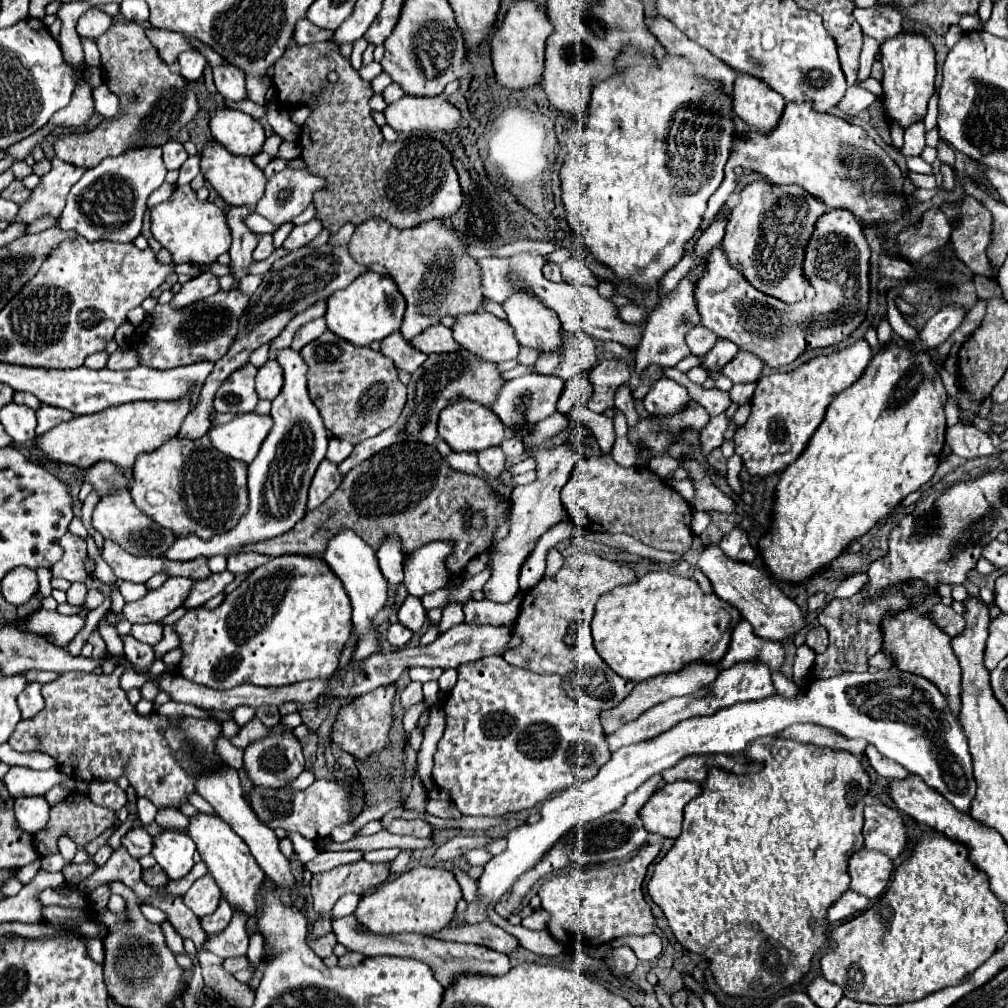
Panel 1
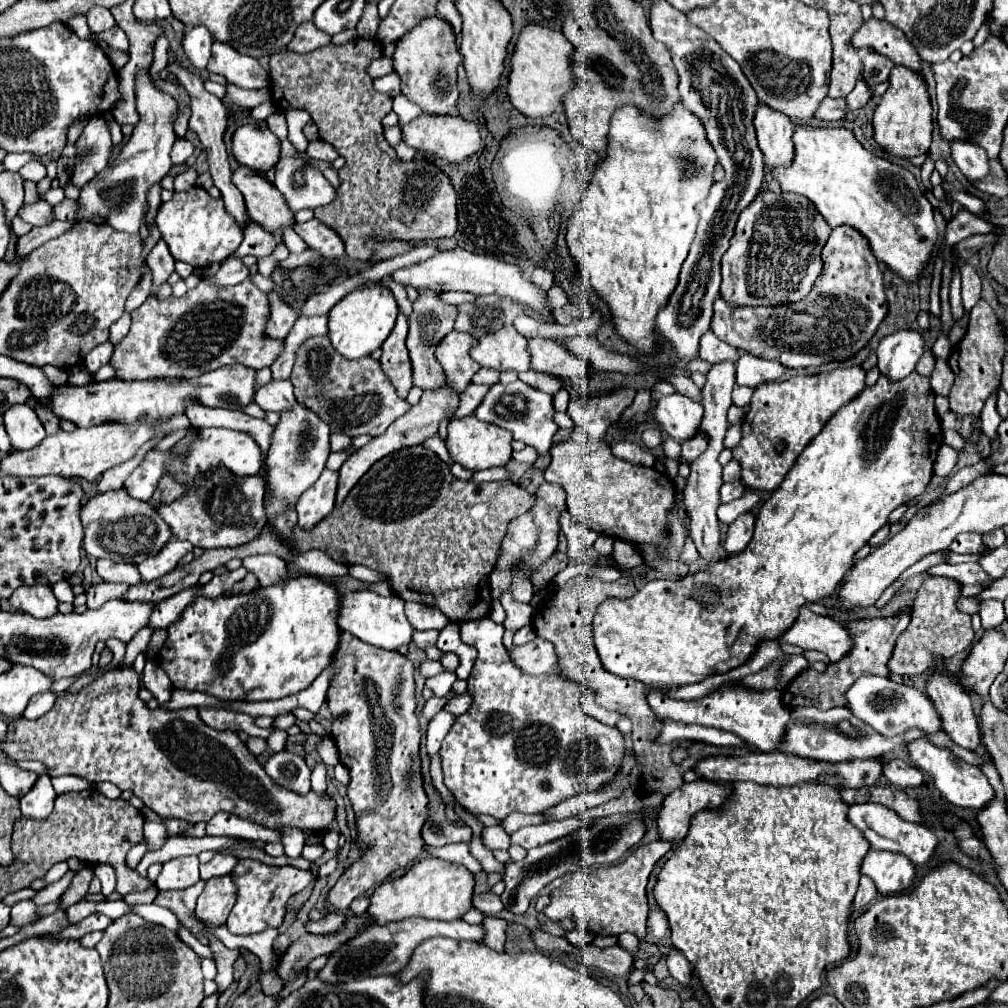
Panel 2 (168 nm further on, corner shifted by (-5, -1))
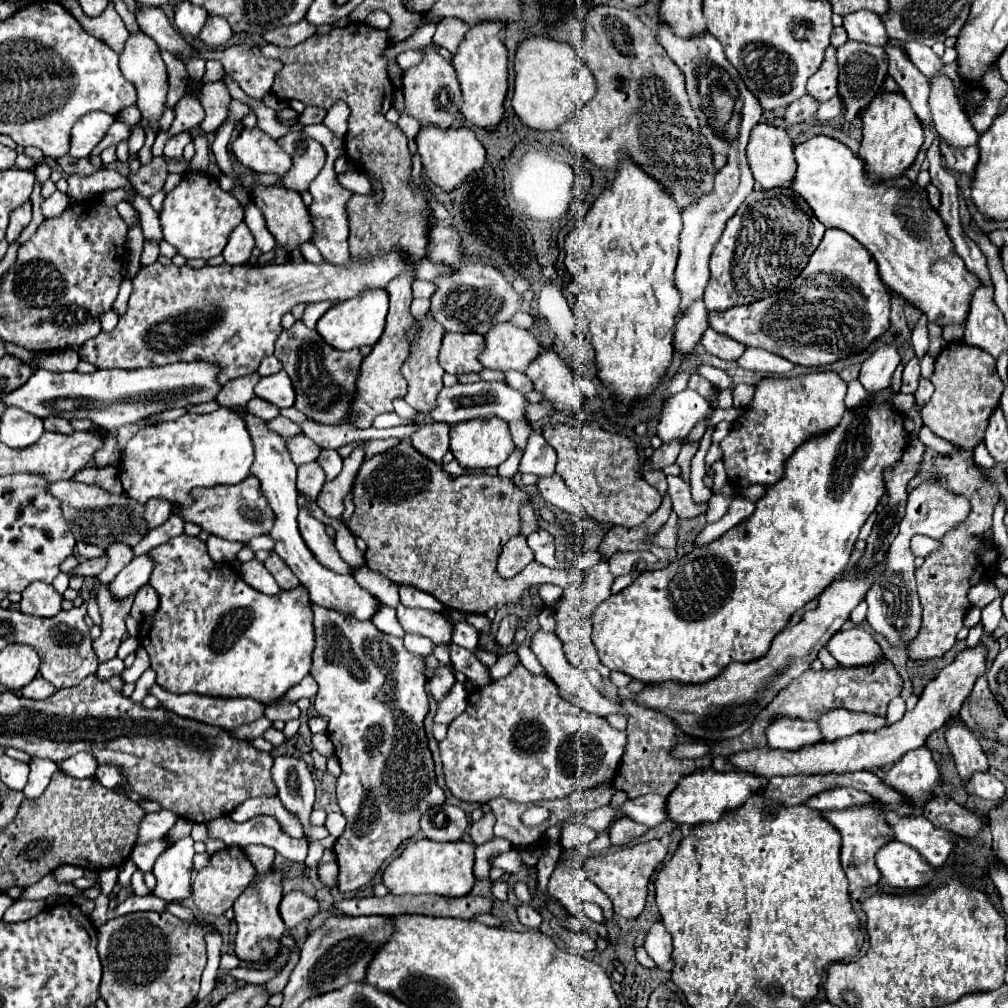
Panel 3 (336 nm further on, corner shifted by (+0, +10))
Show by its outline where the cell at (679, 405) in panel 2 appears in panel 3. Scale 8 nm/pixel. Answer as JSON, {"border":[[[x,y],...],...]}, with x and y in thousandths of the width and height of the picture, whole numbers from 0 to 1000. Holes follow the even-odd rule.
{"border":[[[681,385],[659,401],[653,421],[653,435],[659,440],[667,437],[681,437],[685,427],[704,411],[704,401],[692,393],[692,389]]]}

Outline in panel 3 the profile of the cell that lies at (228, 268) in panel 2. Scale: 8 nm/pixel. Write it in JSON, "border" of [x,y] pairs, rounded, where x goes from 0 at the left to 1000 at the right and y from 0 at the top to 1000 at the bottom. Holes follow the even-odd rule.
{"border":[[[240,220],[236,226],[226,236],[226,244],[222,246],[222,256],[226,262],[244,262],[246,256],[250,254],[254,240],[250,230],[246,228],[244,220]]]}

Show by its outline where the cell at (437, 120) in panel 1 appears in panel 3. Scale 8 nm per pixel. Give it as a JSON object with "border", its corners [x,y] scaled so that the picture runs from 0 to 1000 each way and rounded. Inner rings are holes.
{"border":[[[460,125],[452,127],[452,129],[444,127],[442,131],[438,131],[435,127],[417,127],[417,131],[413,135],[413,143],[415,143],[415,153],[419,157],[423,175],[442,190],[458,185],[462,181],[462,177],[468,171],[476,169],[482,161],[480,145],[474,141],[472,133]]]}

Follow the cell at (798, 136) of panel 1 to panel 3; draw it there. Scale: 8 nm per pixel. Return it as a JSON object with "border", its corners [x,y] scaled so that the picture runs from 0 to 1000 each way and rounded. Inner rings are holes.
{"border":[[[808,135],[802,141],[790,145],[788,155],[792,161],[792,169],[788,185],[784,187],[802,200],[808,214],[812,214],[812,218],[819,226],[831,226],[841,230],[867,254],[871,262],[871,272],[883,290],[897,296],[897,300],[911,306],[921,315],[921,319],[929,319],[935,325],[958,319],[962,310],[962,298],[966,294],[966,288],[974,284],[974,280],[962,268],[958,268],[954,256],[946,250],[946,244],[938,234],[935,216],[921,200],[919,188],[915,188],[909,181],[903,181],[899,175],[893,175],[891,179],[881,179],[877,183],[861,185],[857,179],[855,159],[845,153],[835,141],[821,135]]]}

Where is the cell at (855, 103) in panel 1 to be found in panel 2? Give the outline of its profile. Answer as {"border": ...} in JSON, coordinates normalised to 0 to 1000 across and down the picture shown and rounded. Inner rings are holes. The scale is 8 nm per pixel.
{"border":[[[820,96],[816,102],[814,102],[814,106],[813,106],[813,110],[811,110],[811,118],[818,118],[818,120],[828,120],[828,118],[836,118],[838,114],[840,114],[840,100],[838,98],[824,98],[824,96]]]}

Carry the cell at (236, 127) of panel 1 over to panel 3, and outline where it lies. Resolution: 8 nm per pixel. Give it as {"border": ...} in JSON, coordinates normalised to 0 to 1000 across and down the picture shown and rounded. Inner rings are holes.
{"border":[[[258,127],[240,129],[240,133],[232,139],[230,149],[240,165],[248,167],[250,171],[274,173],[276,181],[290,167],[288,155],[276,147],[274,139],[262,133]]]}

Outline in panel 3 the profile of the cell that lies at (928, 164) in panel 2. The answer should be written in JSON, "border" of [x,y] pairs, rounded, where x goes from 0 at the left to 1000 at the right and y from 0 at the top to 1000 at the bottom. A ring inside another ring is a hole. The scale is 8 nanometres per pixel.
{"border":[[[921,321],[921,331],[923,331],[923,345],[921,345],[921,353],[931,353],[935,345],[938,345],[938,337],[935,335],[935,325],[931,325],[931,321]]]}

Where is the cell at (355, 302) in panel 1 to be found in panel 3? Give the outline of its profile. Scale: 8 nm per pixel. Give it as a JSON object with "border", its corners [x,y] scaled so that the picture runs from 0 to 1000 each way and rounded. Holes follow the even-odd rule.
{"border":[[[381,288],[359,290],[359,294],[335,300],[313,321],[313,329],[333,347],[349,347],[359,343],[371,343],[381,329],[381,317],[385,312],[385,294]]]}

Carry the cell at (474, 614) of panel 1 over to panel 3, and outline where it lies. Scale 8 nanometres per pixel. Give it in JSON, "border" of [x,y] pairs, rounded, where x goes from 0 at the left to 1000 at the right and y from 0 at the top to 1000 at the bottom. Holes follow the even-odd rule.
{"border":[[[514,530],[496,548],[492,563],[496,571],[505,574],[512,571],[518,563],[522,563],[522,560],[526,560],[528,554],[520,552],[520,550],[530,550],[530,548],[524,544],[522,532]]]}

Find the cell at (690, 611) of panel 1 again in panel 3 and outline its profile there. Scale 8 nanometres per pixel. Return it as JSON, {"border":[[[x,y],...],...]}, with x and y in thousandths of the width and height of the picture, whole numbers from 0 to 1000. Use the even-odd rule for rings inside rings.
{"border":[[[881,385],[879,389],[871,389],[871,391],[863,391],[863,403],[853,405],[853,407],[843,407],[837,411],[835,419],[825,427],[819,429],[815,433],[810,433],[806,437],[802,437],[800,440],[796,440],[782,456],[780,456],[780,466],[778,466],[778,474],[764,482],[760,486],[760,492],[756,492],[750,498],[750,506],[744,514],[740,514],[738,518],[734,518],[732,522],[728,522],[726,526],[722,526],[718,532],[714,532],[712,536],[692,542],[687,548],[675,552],[673,556],[669,556],[665,562],[657,563],[657,565],[649,565],[649,567],[637,567],[623,583],[619,583],[617,587],[613,587],[611,591],[605,591],[603,595],[599,595],[587,611],[587,637],[593,645],[593,653],[599,661],[603,661],[605,665],[613,665],[623,669],[629,675],[635,675],[639,679],[659,679],[659,677],[677,677],[677,679],[698,679],[706,673],[710,673],[724,657],[746,657],[752,655],[756,651],[760,651],[760,647],[764,645],[764,637],[766,633],[776,627],[784,615],[784,611],[794,605],[800,597],[812,593],[815,589],[815,585],[819,581],[823,581],[839,563],[841,563],[841,556],[843,550],[847,546],[847,538],[851,536],[853,524],[857,522],[857,518],[861,516],[861,512],[867,508],[869,500],[873,498],[873,494],[877,492],[877,476],[875,476],[875,468],[879,462],[889,460],[889,456],[895,454],[895,448],[901,440],[899,437],[899,429],[895,425],[895,411],[883,403],[879,399],[879,395],[883,395],[887,389]]]}

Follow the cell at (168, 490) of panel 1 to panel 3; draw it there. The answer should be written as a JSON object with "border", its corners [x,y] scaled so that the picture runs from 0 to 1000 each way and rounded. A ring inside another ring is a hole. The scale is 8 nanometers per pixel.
{"border":[[[246,472],[236,482],[194,484],[194,488],[196,488],[196,500],[192,500],[192,504],[185,504],[185,508],[175,508],[175,510],[181,512],[185,518],[198,520],[200,526],[212,532],[244,540],[252,532],[266,530],[272,522],[274,510],[270,508],[262,488],[258,486],[258,476],[254,476],[252,472]]]}

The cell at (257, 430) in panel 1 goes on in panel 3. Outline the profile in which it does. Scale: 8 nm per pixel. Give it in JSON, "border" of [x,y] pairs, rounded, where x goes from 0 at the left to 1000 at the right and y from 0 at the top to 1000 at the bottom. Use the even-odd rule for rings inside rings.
{"border":[[[218,405],[208,411],[183,411],[173,419],[141,425],[127,440],[119,458],[123,488],[145,500],[149,494],[163,494],[171,504],[181,506],[192,500],[188,488],[196,482],[238,480],[248,472],[252,438],[240,413]]]}

